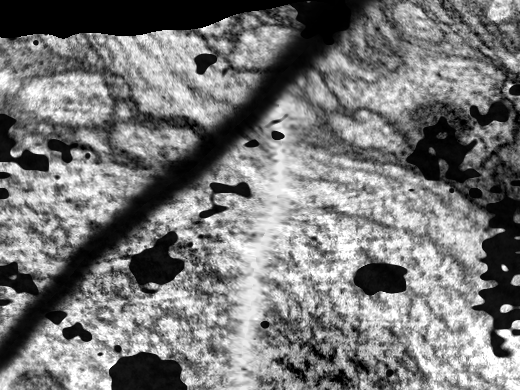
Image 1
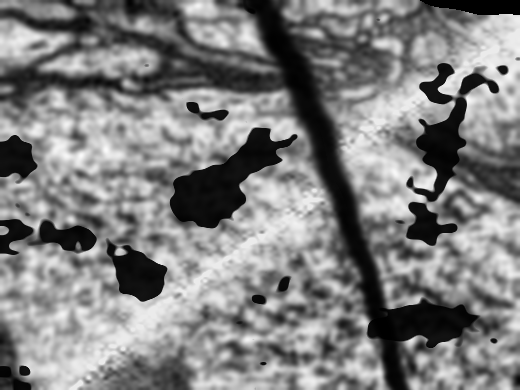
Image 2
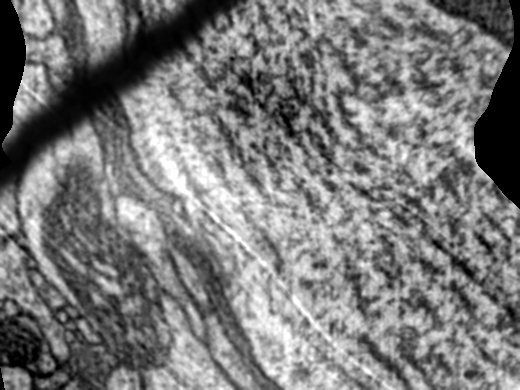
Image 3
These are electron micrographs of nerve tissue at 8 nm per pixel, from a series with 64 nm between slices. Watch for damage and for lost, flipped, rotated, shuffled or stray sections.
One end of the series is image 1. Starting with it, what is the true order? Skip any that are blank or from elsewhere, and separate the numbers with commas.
1, 3, 2

